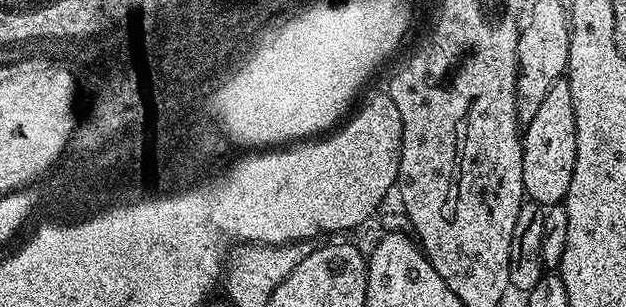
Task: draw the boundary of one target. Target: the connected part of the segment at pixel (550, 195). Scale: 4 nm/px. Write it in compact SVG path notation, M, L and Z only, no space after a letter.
M566 79L555 81L544 95L540 111L532 115L522 133L522 187L529 200L537 201L543 207L565 202L566 192L572 183L572 171L576 159L576 115L574 96L570 82Z

